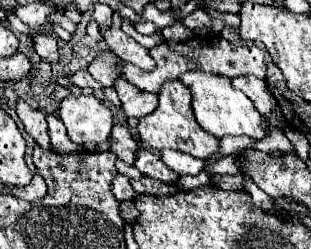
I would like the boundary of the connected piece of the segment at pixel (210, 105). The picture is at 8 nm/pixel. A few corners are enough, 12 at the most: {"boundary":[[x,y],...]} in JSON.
{"boundary":[[200,70],[192,90],[198,124],[216,138],[262,140],[268,126],[224,76]]}

